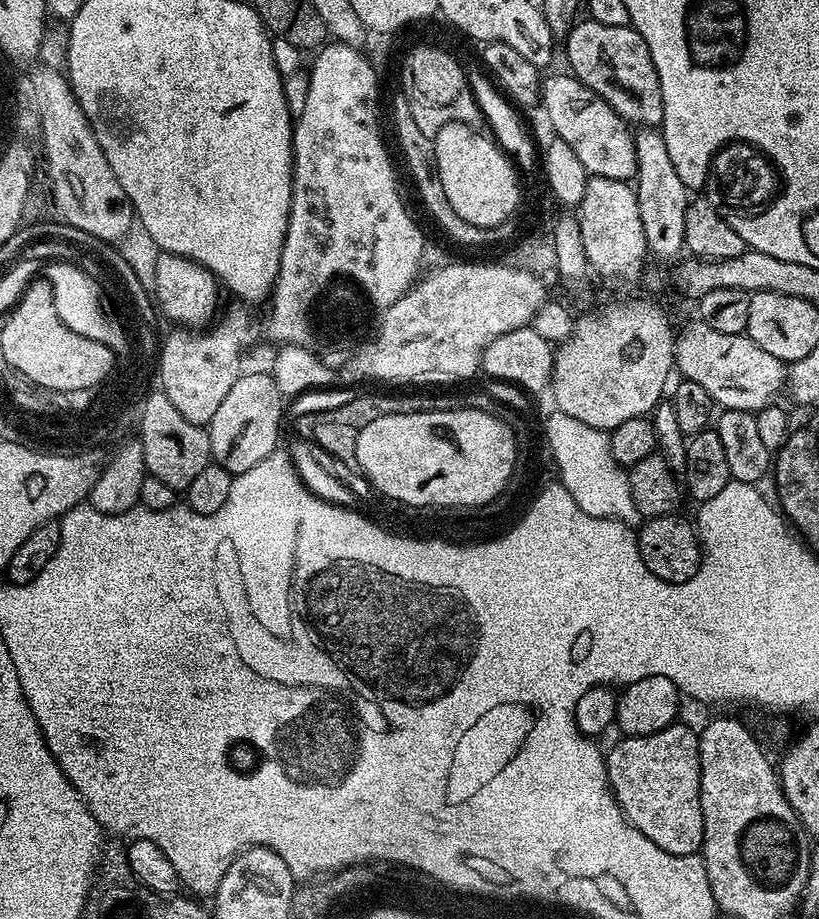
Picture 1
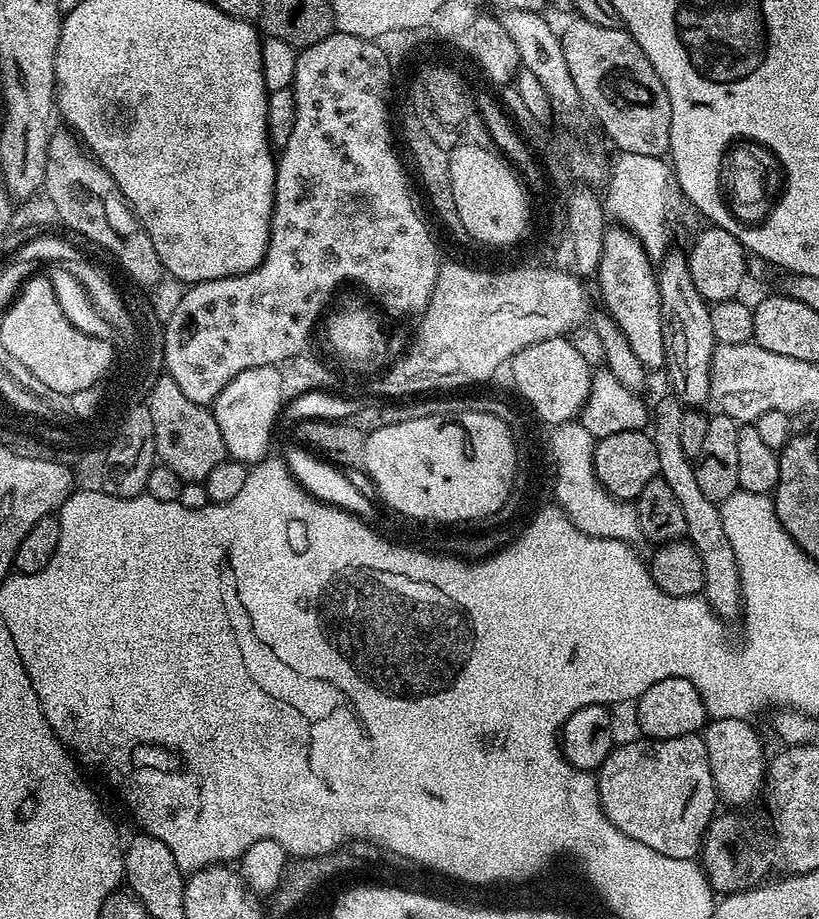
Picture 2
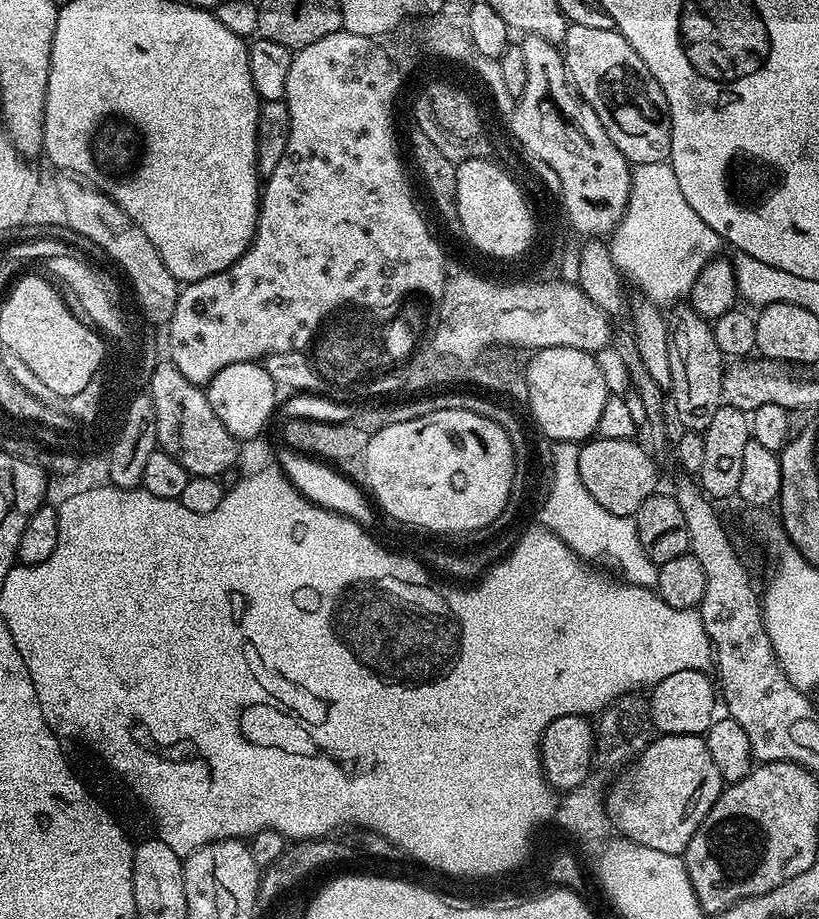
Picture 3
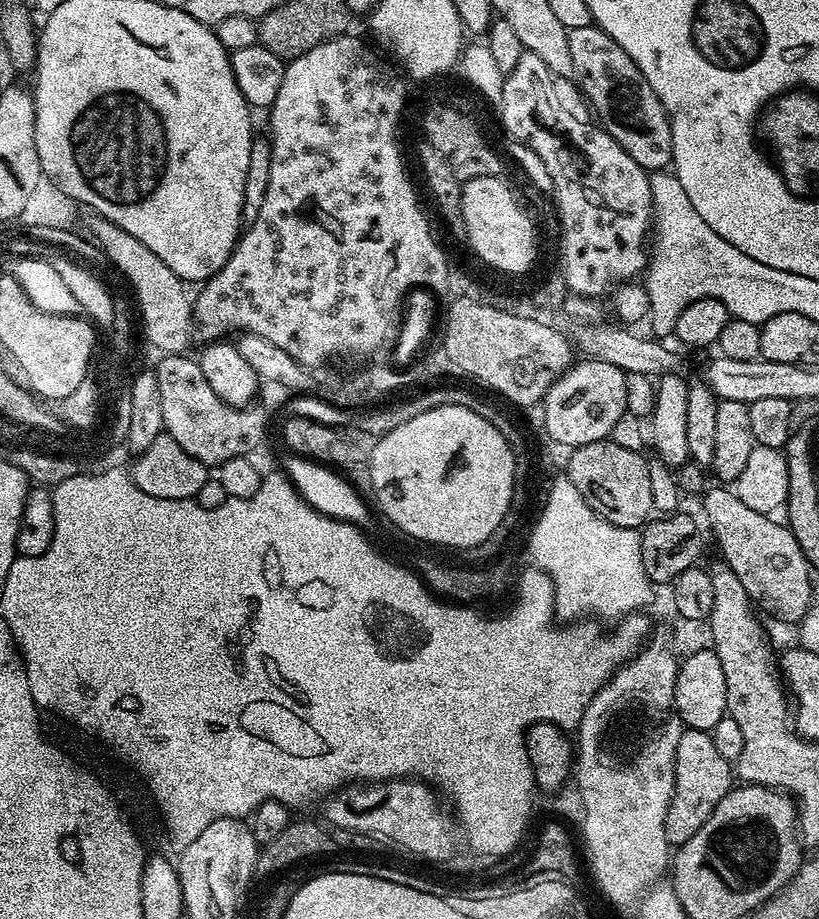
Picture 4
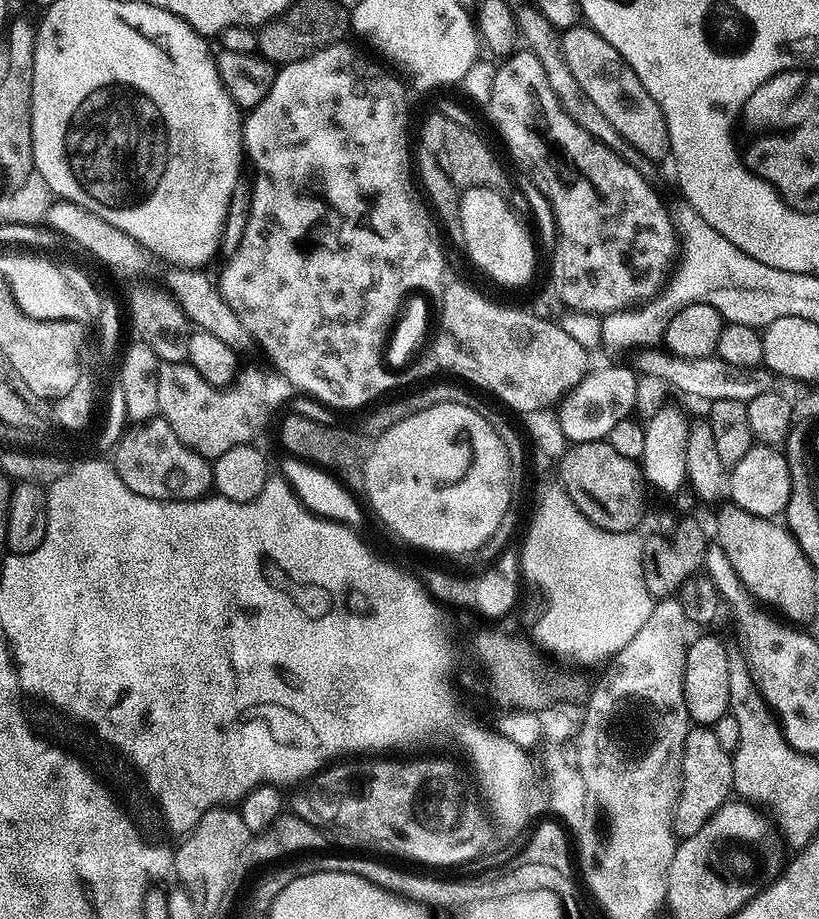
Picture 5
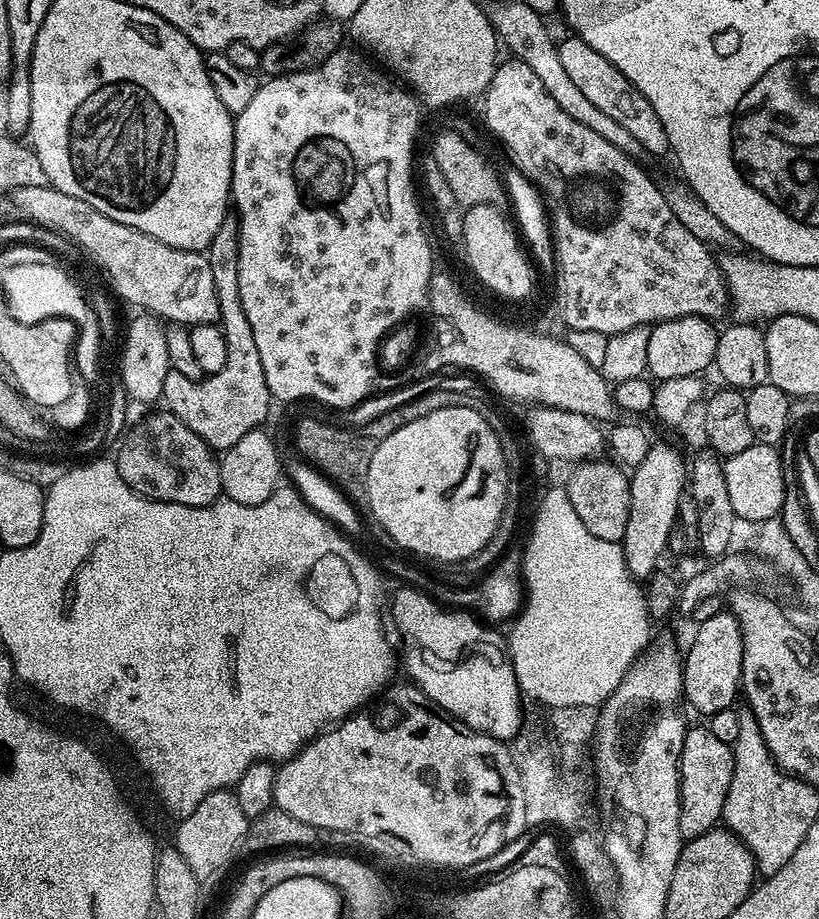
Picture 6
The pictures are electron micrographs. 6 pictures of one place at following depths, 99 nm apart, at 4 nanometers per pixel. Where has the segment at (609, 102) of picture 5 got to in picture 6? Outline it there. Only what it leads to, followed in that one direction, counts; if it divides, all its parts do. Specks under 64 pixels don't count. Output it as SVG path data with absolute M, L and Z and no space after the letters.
M568 34L564 41L560 40L558 44L558 59L562 62L566 75L574 82L578 90L602 110L602 114L609 118L614 118L623 129L630 132L631 137L635 137L645 151L651 156L660 156L663 152L669 151L668 139L666 138L666 126L662 126L662 118L654 114L654 106L638 89L610 62L594 50L581 36Z

